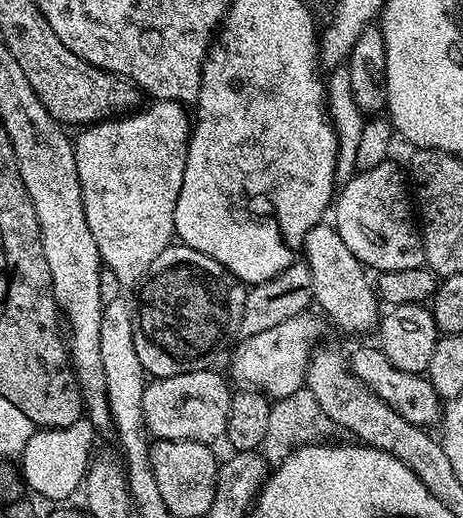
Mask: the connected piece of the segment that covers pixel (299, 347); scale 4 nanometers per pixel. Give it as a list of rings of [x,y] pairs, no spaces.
[[[311,312],[293,316],[285,320],[285,324],[277,324],[277,328],[257,332],[257,336],[252,338],[243,338],[240,346],[234,347],[236,350],[231,358],[230,381],[236,387],[260,392],[271,400],[287,397],[305,386],[307,366],[311,363],[311,355],[320,341],[318,338],[319,322]]]

